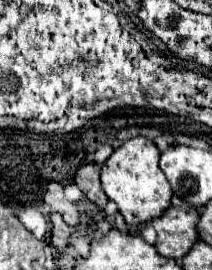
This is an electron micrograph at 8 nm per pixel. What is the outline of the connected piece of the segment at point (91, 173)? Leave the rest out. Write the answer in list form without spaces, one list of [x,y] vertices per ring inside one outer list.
[[[96,162],[90,164],[82,164],[76,170],[74,176],[74,184],[86,194],[88,200],[92,200],[94,204],[98,204],[98,208],[104,208],[108,198],[102,192],[102,184],[100,184],[100,166]]]

